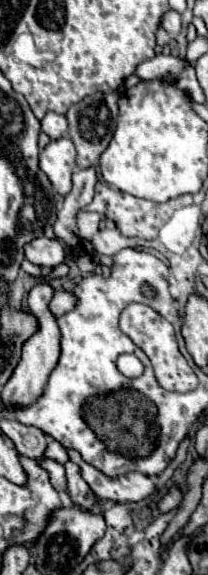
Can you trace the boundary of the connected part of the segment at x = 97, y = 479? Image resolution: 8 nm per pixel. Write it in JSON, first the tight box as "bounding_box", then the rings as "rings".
{"bounding_box":[69,450,155,502],"rings":[[[69,450],[69,458],[79,464],[83,478],[91,486],[97,498],[101,500],[113,500],[113,502],[139,502],[147,498],[155,490],[155,480],[149,476],[143,476],[139,472],[129,472],[117,478],[109,478],[103,472],[99,472],[95,466],[87,464],[77,450]]]}

